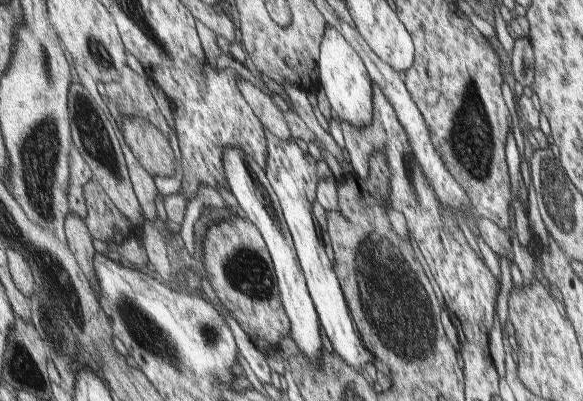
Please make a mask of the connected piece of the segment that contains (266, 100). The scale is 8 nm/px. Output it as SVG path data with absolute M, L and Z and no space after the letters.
M244 79L239 81L242 98L246 104L255 112L265 130L271 132L278 140L288 140L291 138L286 127L286 122L281 110L274 104L270 95L264 94L251 82Z

